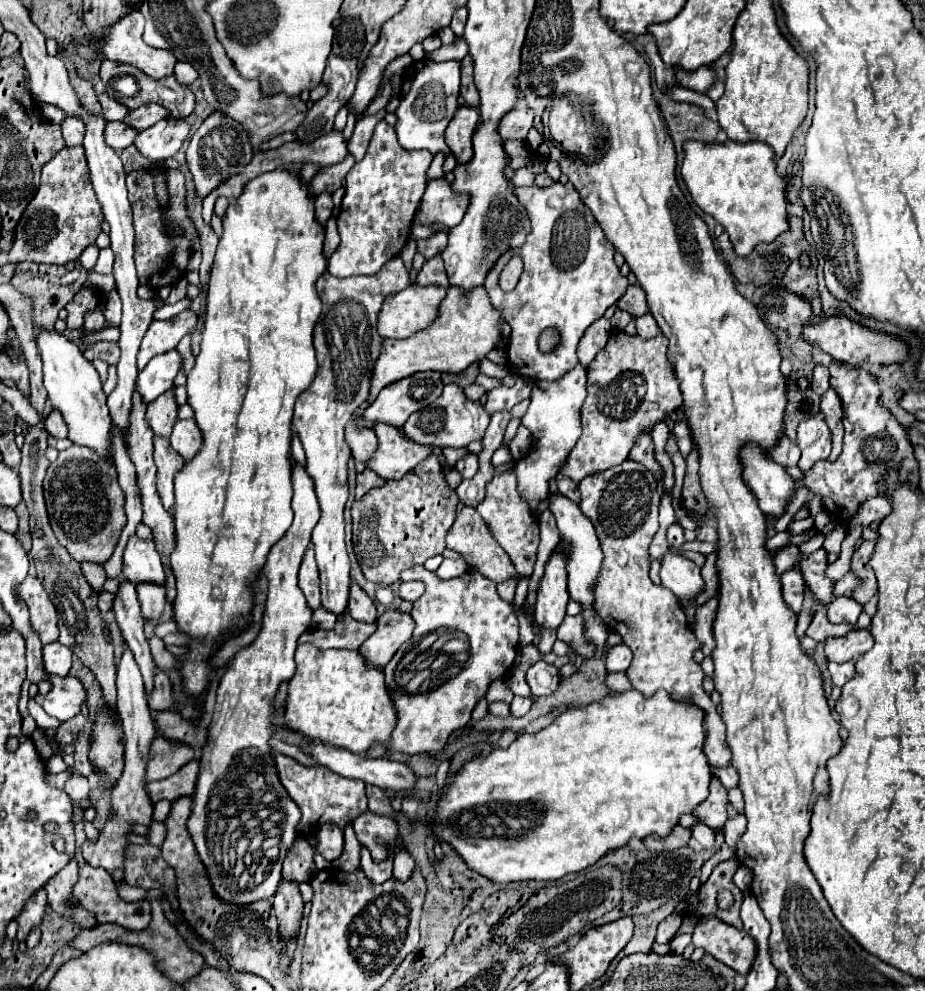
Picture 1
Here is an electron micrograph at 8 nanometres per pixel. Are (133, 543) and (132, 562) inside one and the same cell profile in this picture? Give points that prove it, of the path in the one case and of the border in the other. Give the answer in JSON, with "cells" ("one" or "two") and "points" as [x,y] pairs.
{"cells":"one","points":[[132,553]]}

